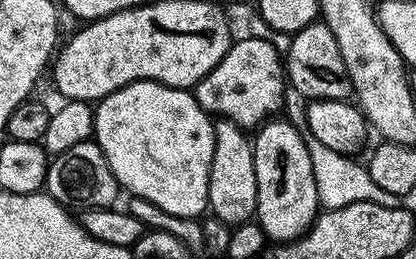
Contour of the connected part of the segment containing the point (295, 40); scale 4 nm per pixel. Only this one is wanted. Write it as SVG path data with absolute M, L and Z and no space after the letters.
M318 19L288 38L289 54L283 57L283 68L288 84L309 101L343 101L353 92L353 84L347 75L347 63L339 52L339 43L331 35L331 27Z

